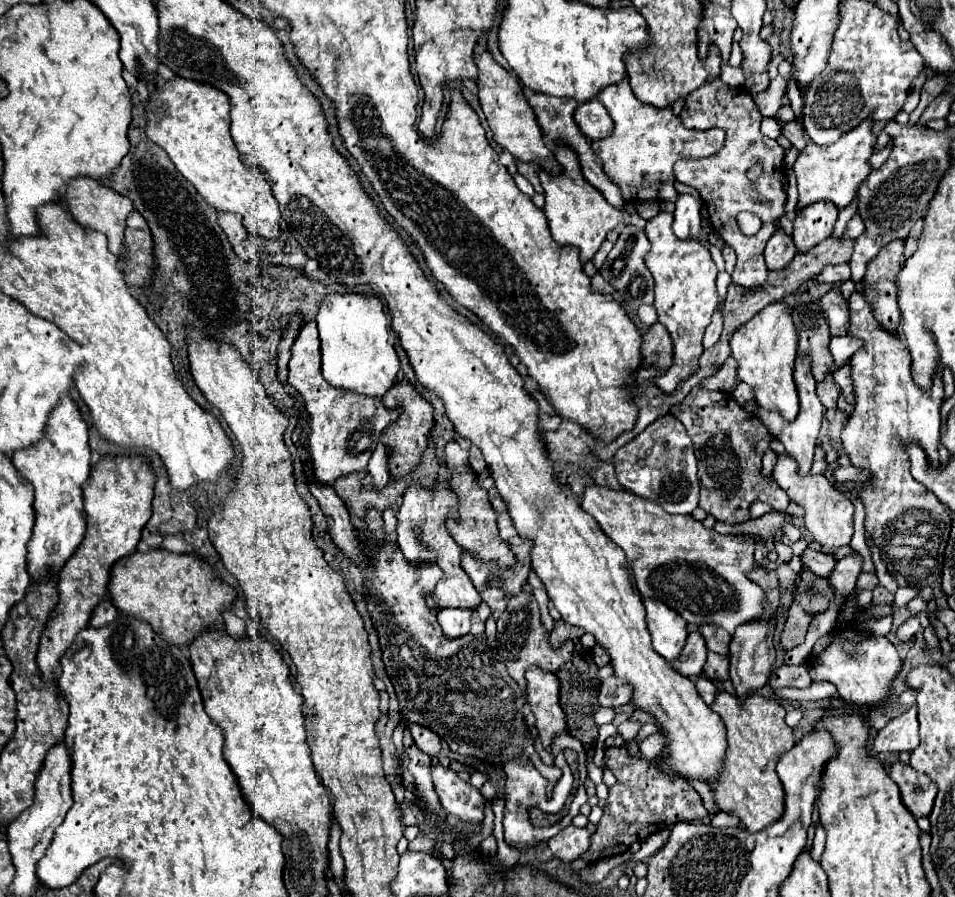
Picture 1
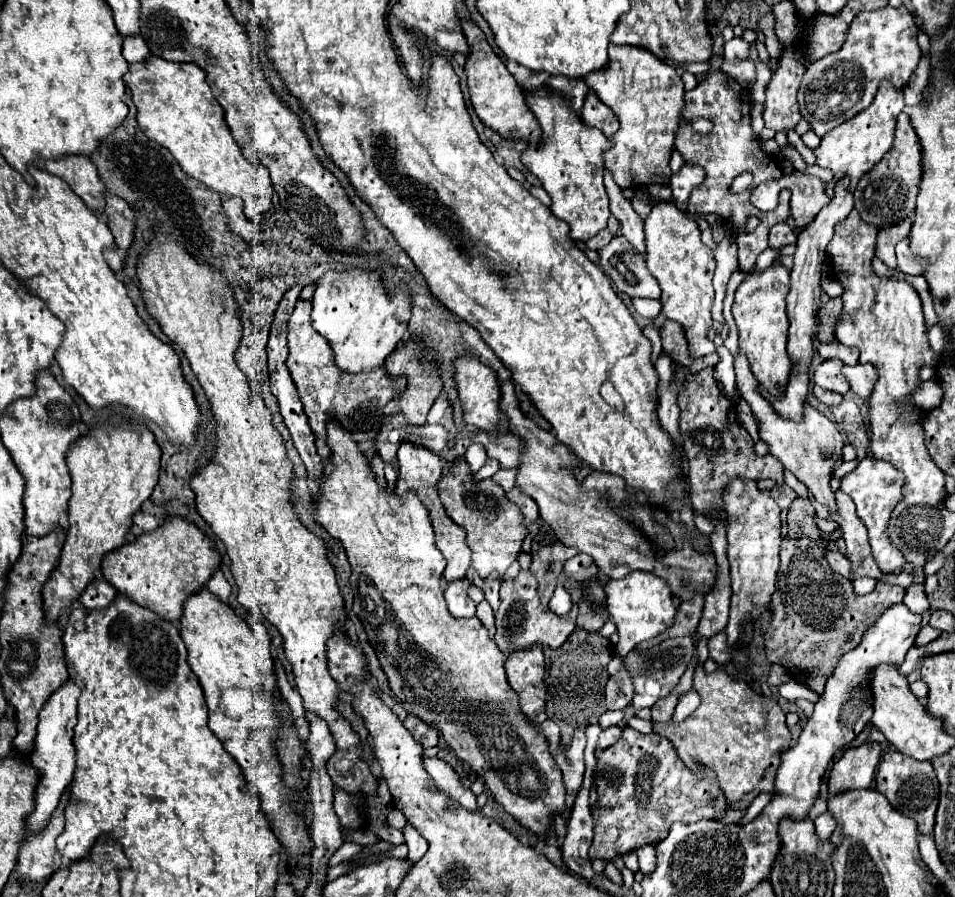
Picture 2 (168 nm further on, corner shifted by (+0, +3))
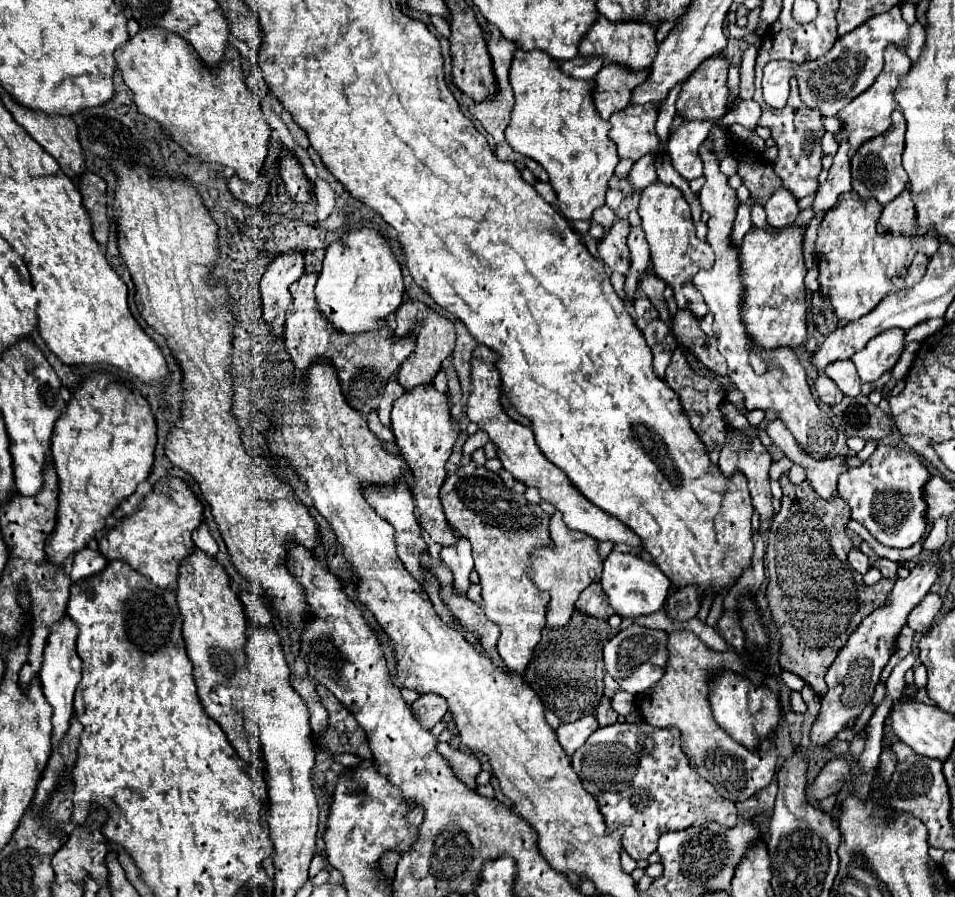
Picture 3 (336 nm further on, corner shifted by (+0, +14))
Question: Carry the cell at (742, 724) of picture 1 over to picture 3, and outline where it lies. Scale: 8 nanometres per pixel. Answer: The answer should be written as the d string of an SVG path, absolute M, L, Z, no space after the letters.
M668 632L670 638L670 658L668 670L656 686L650 690L648 708L638 708L642 720L650 726L676 726L682 732L682 746L688 754L690 766L714 784L718 794L730 802L742 802L754 792L768 786L776 772L776 734L760 742L758 750L752 752L738 744L726 730L718 726L712 718L710 706L710 684L722 670L732 670L742 676L752 676L754 670L744 664L736 652L712 652L708 650L696 634L692 632Z

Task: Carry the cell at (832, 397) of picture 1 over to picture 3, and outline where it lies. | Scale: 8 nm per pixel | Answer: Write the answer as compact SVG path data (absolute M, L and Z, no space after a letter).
M820 374L820 376L816 378L814 388L816 388L816 392L818 392L818 398L820 398L824 404L834 406L834 404L838 404L838 402L844 398L844 394L840 392L840 388L838 388L826 374Z

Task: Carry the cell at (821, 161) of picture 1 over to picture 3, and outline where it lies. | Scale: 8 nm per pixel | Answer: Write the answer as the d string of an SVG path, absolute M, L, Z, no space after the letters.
M888 46L888 50L884 52L884 70L880 72L880 76L876 78L876 82L864 92L860 94L860 98L856 98L856 102L850 102L850 106L846 106L844 110L840 110L838 118L842 122L842 130L834 134L836 142L840 144L842 140L850 142L850 150L852 150L852 156L858 152L858 148L870 140L870 138L876 138L880 134L884 134L890 126L890 114L898 108L898 102L894 100L894 90L898 88L900 84L900 78L904 78L908 74L908 70L912 68L912 62L910 58L896 50L894 46Z

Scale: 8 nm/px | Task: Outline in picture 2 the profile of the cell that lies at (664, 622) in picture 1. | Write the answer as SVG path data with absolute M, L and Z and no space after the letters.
M636 571L624 579L608 579L604 591L606 591L608 613L616 623L616 631L620 637L616 645L618 657L624 657L630 649L634 649L634 645L660 635L674 621L676 607L672 603L672 593L668 585L664 585L664 581L660 577L654 577L652 573Z

